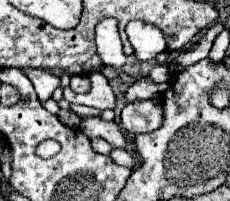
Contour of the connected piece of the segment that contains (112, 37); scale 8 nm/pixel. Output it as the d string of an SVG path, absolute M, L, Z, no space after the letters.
M101 20L95 28L95 40L97 40L97 54L101 56L105 66L111 66L115 70L121 70L127 62L127 56L123 54L123 44L117 32L117 20Z

